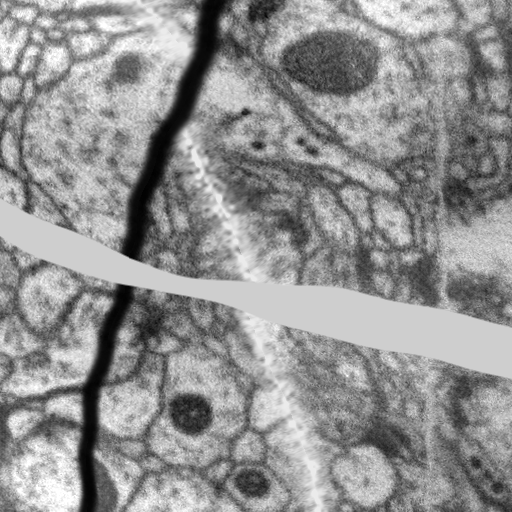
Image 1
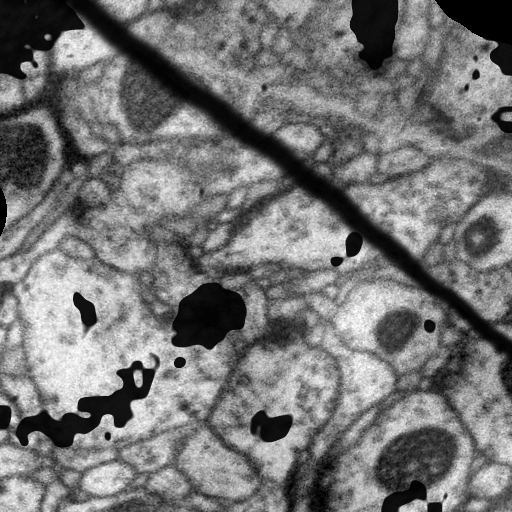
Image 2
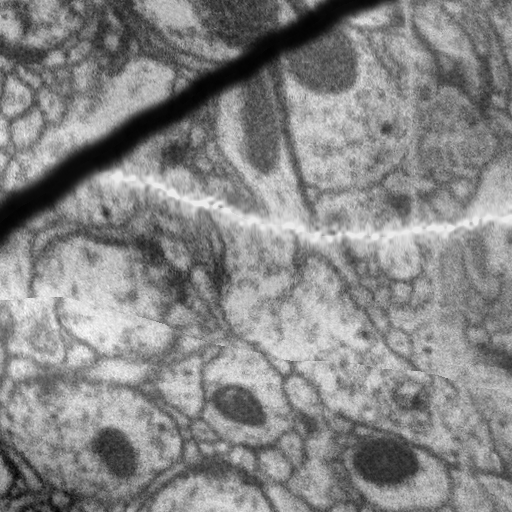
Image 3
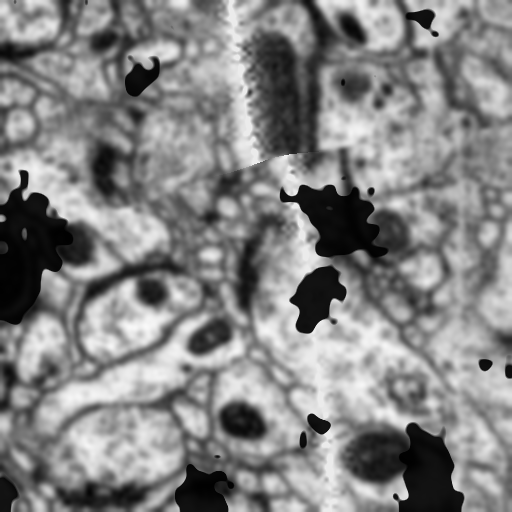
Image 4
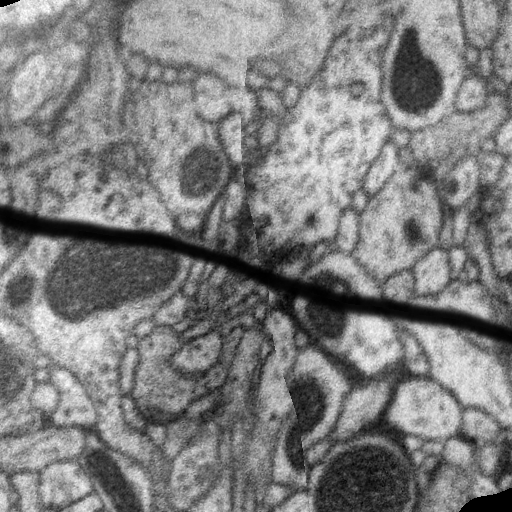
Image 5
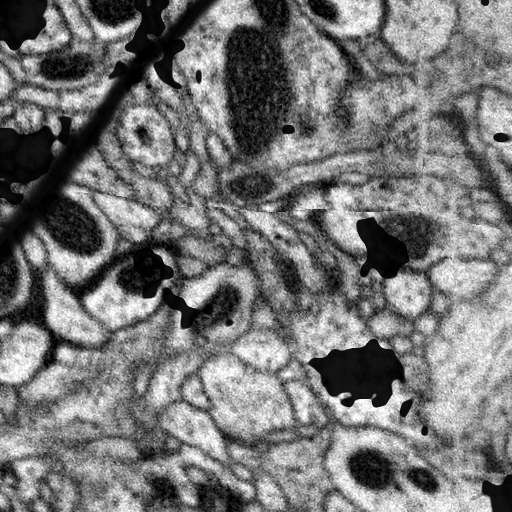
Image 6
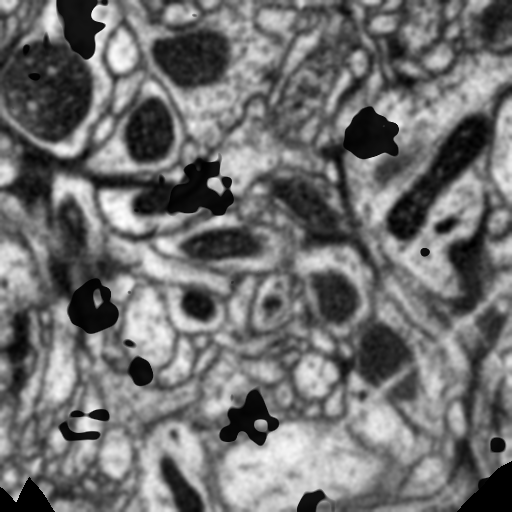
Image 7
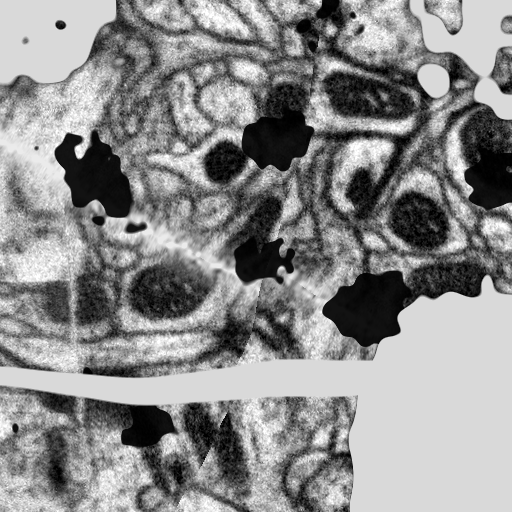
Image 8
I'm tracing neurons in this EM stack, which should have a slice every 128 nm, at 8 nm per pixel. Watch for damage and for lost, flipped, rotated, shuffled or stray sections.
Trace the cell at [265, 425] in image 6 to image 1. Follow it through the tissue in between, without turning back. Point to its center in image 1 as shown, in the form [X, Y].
[204, 407]

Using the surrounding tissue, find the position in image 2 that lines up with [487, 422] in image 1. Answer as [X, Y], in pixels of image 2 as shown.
[475, 94]

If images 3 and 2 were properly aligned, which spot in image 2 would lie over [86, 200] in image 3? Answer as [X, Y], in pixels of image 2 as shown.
[198, 374]

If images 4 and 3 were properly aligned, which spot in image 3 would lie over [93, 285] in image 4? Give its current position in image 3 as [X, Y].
[54, 246]

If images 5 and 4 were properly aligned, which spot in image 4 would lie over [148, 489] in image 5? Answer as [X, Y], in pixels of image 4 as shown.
[60, 85]

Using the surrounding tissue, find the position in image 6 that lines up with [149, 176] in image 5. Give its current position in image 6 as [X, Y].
[373, 184]

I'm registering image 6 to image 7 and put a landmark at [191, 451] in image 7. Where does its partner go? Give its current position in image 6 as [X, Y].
[380, 446]

